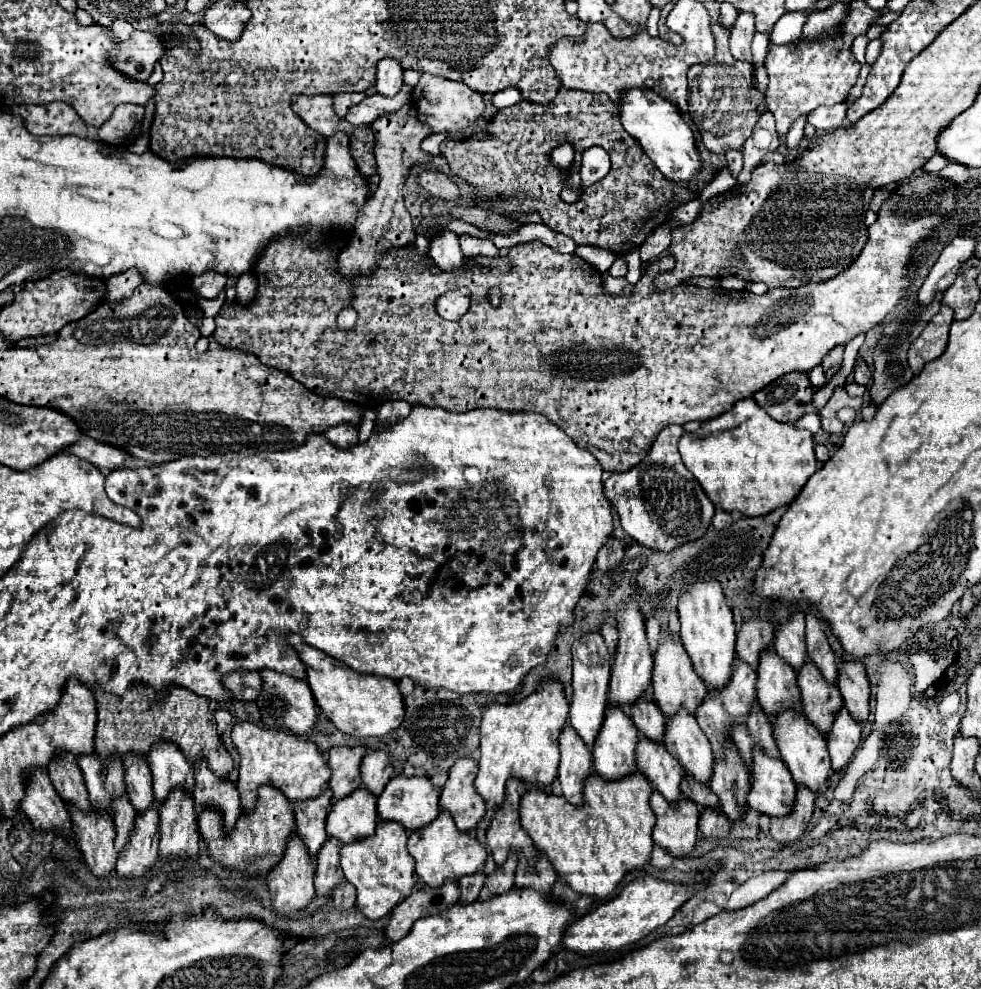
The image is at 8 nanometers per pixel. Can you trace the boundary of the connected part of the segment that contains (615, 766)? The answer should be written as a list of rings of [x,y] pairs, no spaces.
[[[608,704],[604,724],[598,732],[598,740],[592,746],[592,764],[594,770],[604,780],[618,780],[636,768],[636,750],[638,744],[638,728],[630,716],[618,708]]]

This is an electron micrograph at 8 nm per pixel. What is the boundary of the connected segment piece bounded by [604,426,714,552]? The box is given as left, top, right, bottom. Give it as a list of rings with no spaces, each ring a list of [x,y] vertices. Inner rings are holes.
[[[682,426],[664,428],[640,464],[628,472],[610,474],[604,484],[604,496],[618,512],[620,524],[628,536],[642,546],[662,552],[670,552],[678,544],[702,538],[714,516],[714,504],[708,500],[692,472],[682,464],[678,452],[678,438],[682,434]]]

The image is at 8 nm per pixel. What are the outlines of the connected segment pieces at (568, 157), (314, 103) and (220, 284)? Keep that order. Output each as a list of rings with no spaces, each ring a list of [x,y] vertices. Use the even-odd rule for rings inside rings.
[[[562,144],[558,148],[554,148],[554,154],[550,156],[554,160],[554,164],[566,174],[566,170],[570,168],[572,160],[574,160],[574,150],[570,148],[570,144]]]
[[[294,96],[292,110],[308,124],[312,130],[330,138],[338,130],[340,118],[332,108],[332,96]]]
[[[206,270],[204,274],[196,276],[190,286],[194,292],[198,292],[202,298],[214,298],[218,296],[218,292],[224,290],[228,280],[228,274],[222,274],[218,270]]]

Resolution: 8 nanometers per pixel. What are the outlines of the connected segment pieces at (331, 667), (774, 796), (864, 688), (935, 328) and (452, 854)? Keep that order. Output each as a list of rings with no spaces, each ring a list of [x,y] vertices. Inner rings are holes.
[[[296,634],[288,636],[288,644],[298,652],[300,660],[306,666],[308,676],[306,680],[312,688],[316,704],[340,732],[350,736],[386,736],[388,732],[392,732],[402,724],[404,704],[402,694],[394,680],[382,676],[358,674],[352,668],[344,666],[342,662],[334,660],[332,656],[324,654],[322,650],[308,646]]]
[[[754,746],[748,806],[768,816],[786,816],[794,804],[794,792],[796,784],[786,764]]]
[[[842,662],[838,668],[838,688],[844,698],[844,706],[848,712],[858,720],[866,722],[870,710],[868,710],[868,700],[870,700],[870,684],[864,672],[862,662]]]
[[[940,306],[940,312],[932,316],[932,320],[926,324],[924,332],[910,344],[908,350],[908,364],[914,374],[918,374],[926,362],[938,358],[948,344],[948,330],[954,316],[948,306]]]
[[[442,810],[438,818],[434,818],[426,828],[418,828],[418,832],[410,832],[408,836],[408,852],[416,860],[416,874],[428,886],[442,886],[444,880],[458,880],[466,874],[476,874],[486,862],[486,850],[476,840],[472,832],[462,832],[456,828],[450,812]]]

